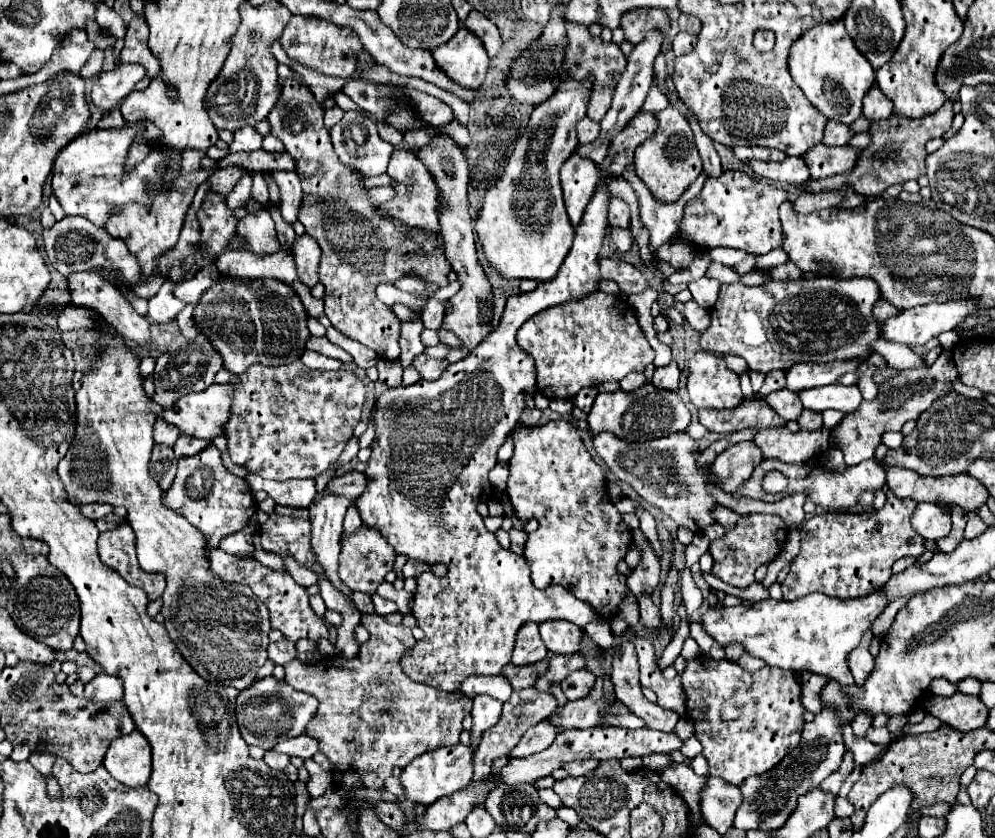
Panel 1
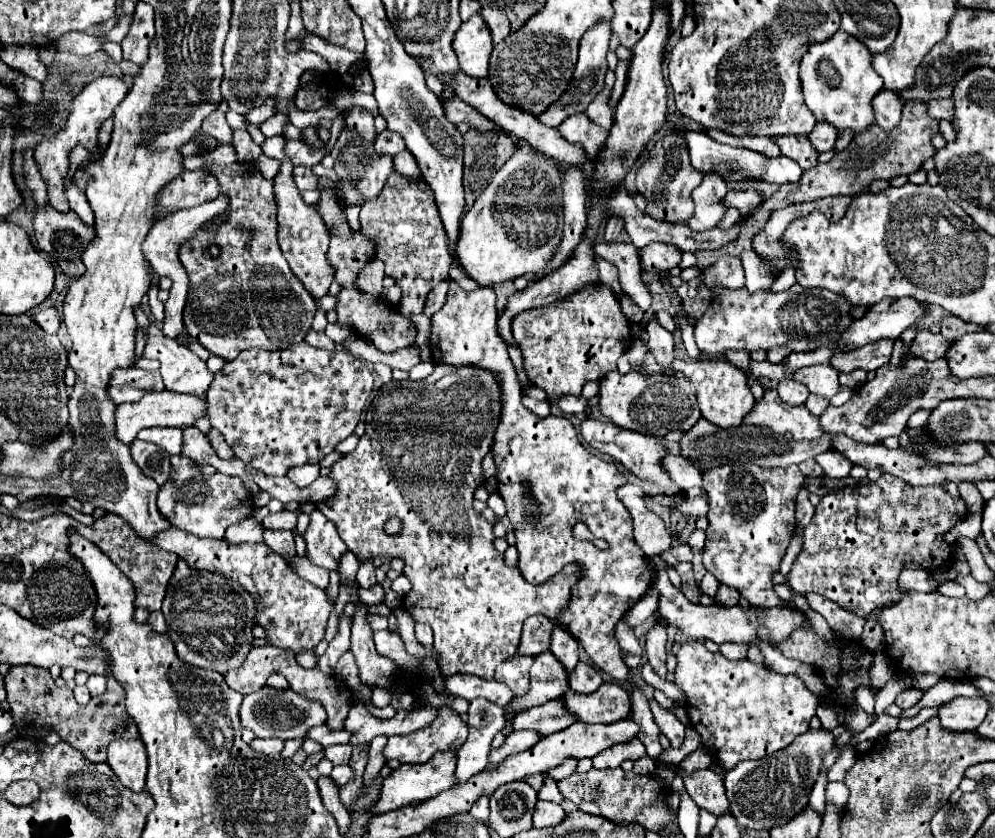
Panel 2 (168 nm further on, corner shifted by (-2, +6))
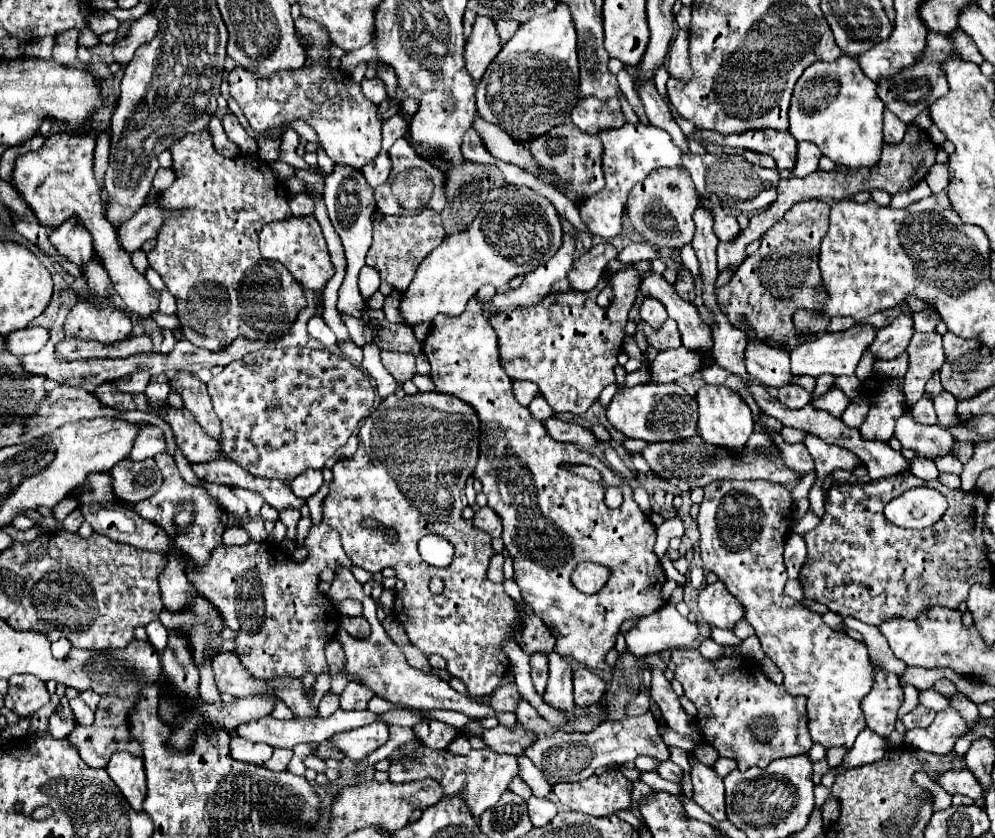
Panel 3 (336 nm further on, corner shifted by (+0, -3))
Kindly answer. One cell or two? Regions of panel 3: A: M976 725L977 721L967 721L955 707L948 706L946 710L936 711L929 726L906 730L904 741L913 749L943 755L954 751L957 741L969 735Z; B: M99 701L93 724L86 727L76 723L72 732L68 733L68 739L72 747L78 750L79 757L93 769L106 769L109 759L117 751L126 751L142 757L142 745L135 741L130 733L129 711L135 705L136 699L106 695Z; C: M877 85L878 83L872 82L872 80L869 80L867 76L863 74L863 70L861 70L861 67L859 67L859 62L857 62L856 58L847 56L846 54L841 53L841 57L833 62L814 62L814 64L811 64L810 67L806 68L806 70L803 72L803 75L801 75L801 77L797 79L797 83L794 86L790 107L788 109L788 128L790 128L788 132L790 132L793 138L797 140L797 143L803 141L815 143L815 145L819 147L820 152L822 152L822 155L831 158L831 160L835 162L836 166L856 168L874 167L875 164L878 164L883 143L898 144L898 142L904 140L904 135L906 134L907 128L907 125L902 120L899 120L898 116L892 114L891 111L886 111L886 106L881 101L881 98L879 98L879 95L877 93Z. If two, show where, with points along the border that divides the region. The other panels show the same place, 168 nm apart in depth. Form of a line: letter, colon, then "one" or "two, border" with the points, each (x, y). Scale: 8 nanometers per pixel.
A: one
B: one
C: two, border (885, 110), (882, 113), (881, 125), (884, 142)

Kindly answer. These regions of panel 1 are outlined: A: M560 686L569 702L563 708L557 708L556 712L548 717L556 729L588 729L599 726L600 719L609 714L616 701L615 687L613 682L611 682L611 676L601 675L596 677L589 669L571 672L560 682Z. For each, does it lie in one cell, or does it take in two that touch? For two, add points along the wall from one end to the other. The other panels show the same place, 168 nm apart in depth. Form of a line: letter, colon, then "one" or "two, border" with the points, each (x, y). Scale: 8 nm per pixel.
A: two, border (596, 677), (584, 696), (569, 702)

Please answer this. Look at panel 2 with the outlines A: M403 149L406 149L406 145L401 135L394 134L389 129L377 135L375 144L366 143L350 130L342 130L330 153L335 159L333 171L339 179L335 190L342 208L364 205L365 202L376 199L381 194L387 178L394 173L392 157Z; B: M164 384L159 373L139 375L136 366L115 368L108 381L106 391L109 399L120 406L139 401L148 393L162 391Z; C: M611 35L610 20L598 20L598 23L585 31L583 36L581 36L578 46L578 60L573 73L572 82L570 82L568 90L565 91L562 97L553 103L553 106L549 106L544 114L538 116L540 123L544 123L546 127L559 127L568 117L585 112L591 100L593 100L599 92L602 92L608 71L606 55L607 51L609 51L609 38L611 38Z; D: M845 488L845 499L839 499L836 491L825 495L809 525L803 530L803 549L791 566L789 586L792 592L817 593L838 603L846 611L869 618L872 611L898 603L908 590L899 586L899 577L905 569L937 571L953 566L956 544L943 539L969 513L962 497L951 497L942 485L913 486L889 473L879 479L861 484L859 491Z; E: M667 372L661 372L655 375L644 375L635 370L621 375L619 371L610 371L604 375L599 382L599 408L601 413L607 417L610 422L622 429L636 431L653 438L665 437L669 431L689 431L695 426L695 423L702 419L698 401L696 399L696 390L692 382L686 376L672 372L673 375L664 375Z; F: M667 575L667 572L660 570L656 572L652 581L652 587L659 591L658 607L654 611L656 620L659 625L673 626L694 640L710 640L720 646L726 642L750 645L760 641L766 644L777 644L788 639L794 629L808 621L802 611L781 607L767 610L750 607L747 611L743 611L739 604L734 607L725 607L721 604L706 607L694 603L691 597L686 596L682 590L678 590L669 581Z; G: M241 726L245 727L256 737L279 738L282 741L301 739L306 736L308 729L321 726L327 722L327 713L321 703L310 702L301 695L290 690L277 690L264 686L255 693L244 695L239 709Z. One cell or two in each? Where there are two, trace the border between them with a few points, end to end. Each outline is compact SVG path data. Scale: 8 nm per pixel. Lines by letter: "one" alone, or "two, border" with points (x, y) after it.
A: two, border (374, 144), (373, 151), (375, 153), (379, 155), (388, 154), (391, 157)
B: one
C: one
D: one
E: one
F: one
G: one

